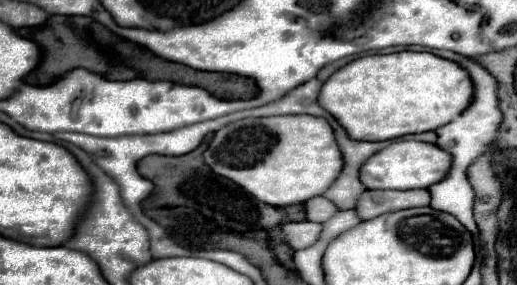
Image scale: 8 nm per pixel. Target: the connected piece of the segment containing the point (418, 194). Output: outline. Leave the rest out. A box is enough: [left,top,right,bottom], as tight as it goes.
[355,189,429,221]

